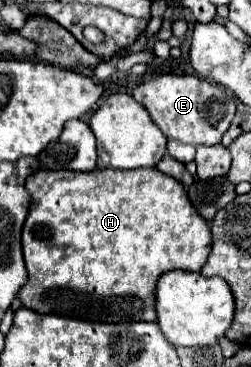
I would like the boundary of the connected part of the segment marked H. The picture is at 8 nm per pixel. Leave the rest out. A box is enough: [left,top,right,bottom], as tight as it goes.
[19,167,211,323]

